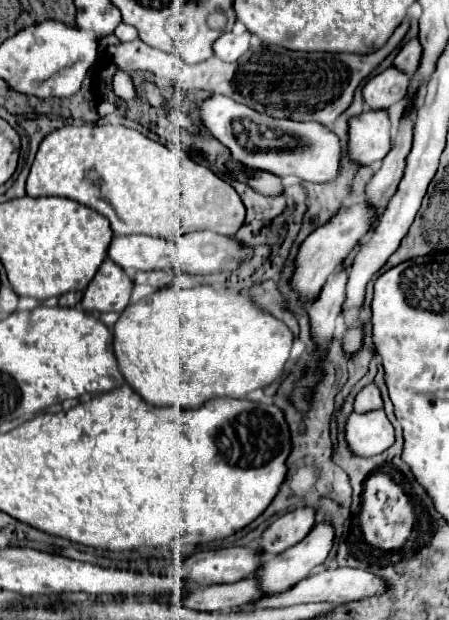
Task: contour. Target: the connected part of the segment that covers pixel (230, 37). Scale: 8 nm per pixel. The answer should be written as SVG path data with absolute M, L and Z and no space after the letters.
M245 31L243 35L235 35L235 33L223 33L215 43L213 43L213 51L219 59L223 61L237 61L245 51L249 49L249 33Z

